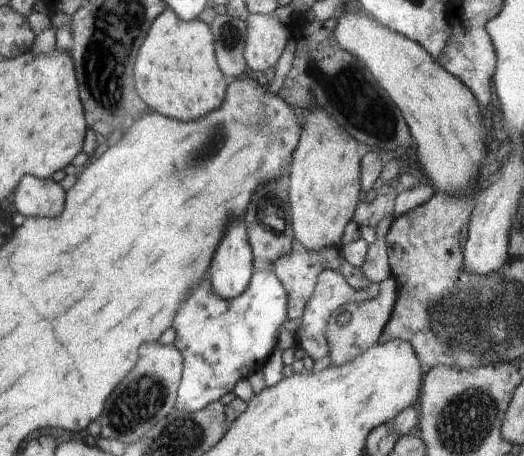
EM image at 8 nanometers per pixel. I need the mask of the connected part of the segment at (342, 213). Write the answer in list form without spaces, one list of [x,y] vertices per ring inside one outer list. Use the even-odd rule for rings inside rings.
[[[308,106],[302,136],[290,164],[290,228],[306,250],[340,247],[346,224],[353,219],[358,206],[360,186],[361,145],[346,130],[328,118],[322,108]]]

